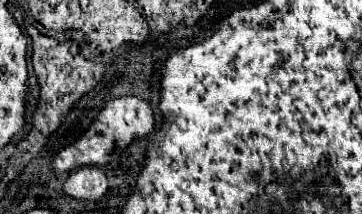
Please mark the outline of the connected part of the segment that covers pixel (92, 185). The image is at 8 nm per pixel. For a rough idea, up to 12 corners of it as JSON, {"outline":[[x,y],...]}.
{"outline":[[96,166],[80,168],[64,184],[66,194],[92,198],[106,192]]}

